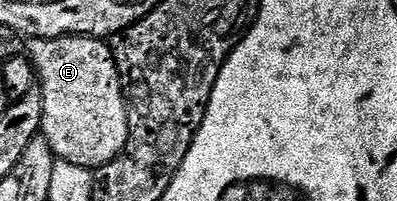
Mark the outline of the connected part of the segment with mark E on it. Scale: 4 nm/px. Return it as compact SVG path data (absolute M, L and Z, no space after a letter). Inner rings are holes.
M60 37L50 41L35 39L28 42L27 56L33 63L43 99L43 136L53 149L54 158L90 171L114 161L125 150L129 138L129 107L125 103L126 90L112 48L96 37Z

